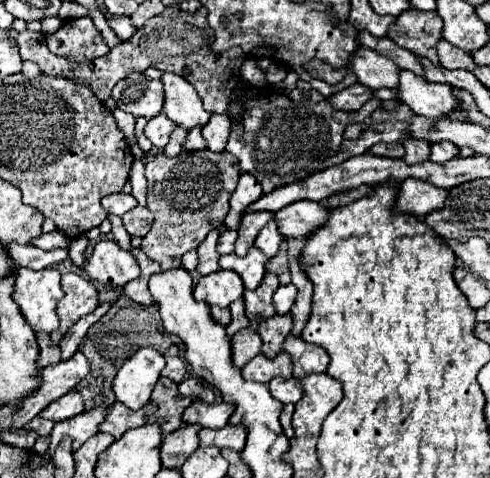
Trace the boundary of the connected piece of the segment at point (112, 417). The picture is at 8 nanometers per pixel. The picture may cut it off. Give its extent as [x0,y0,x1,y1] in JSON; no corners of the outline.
[98,403,146,439]

